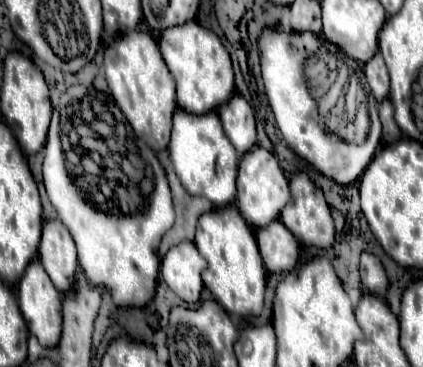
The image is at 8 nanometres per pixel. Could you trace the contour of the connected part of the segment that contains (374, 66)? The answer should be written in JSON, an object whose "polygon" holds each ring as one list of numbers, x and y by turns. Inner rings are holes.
{"polygon":[[377,52,365,64,365,78,367,78,367,82,371,86,371,92,377,98,377,102,387,98,387,94,389,94,389,72,387,72,387,64,383,62,381,52]]}

